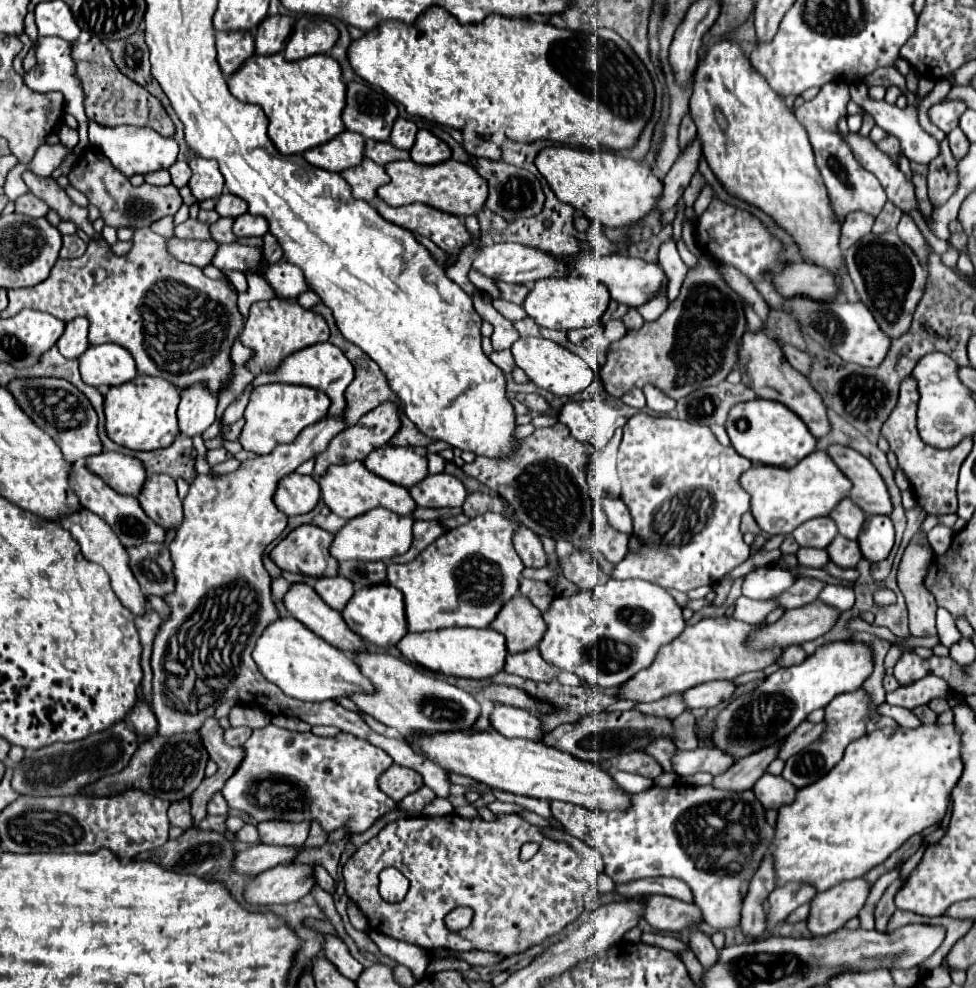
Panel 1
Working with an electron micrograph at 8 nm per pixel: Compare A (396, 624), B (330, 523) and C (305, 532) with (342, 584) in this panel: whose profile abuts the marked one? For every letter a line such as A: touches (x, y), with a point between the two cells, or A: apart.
A: touches (348, 601)
B: apart
C: touches (326, 576)

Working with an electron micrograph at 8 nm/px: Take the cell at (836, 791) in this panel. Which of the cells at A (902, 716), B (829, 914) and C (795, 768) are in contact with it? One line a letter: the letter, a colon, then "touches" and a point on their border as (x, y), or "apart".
A: touches (909, 728)
B: touches (838, 883)
C: touches (835, 764)

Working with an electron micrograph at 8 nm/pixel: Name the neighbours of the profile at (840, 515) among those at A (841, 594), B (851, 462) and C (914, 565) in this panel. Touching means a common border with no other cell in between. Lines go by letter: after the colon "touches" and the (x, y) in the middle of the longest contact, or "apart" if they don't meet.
A: apart
B: touches (857, 505)
C: apart

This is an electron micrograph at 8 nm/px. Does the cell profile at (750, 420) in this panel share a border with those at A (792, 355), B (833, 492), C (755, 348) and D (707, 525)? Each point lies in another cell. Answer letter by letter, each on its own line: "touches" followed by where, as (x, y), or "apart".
A: apart
B: touches (783, 467)
C: touches (792, 412)
D: touches (741, 454)

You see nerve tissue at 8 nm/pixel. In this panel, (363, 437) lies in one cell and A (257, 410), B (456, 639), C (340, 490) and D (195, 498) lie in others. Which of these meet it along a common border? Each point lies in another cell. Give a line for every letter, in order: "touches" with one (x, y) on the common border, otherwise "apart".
A: apart
B: apart
C: touches (340, 464)
D: touches (330, 441)

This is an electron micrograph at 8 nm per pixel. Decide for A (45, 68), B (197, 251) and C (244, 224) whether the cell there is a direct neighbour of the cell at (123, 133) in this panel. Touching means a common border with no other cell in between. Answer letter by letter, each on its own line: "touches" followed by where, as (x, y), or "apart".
A: touches (87, 133)
B: apart
C: apart

